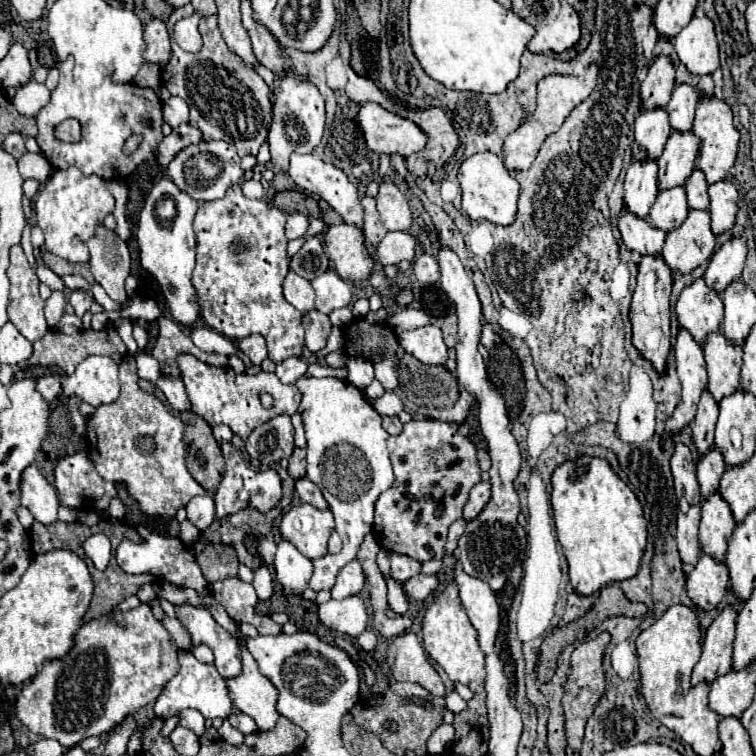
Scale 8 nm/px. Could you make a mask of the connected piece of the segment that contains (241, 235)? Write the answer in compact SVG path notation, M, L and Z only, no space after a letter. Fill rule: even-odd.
M238 184L232 186L220 200L202 202L194 218L196 266L192 272L192 284L196 288L202 320L230 340L242 340L250 334L262 334L268 344L268 356L274 362L286 360L290 356L300 356L304 346L302 314L282 296L282 280L288 272L290 262L290 258L286 256L288 240L284 236L284 222L286 216L276 206L264 200L246 198Z

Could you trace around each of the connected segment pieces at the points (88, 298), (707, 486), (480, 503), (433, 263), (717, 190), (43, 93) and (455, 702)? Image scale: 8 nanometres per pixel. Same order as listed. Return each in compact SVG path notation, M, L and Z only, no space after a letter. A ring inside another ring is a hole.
M72 290L72 292L70 292L70 296L68 296L68 302L74 306L76 316L78 316L78 318L82 318L82 316L90 310L90 306L92 306L94 298L92 298L92 294L90 294L90 292L86 292L86 290Z
M710 448L696 464L698 468L698 484L700 484L700 492L702 496L710 496L712 492L716 492L718 482L722 478L722 472L726 468L726 462L722 462L722 454L718 454L718 450Z
M482 480L470 490L470 498L464 506L464 518L466 520L476 518L484 510L484 506L488 504L488 500L490 500L490 482Z
M422 252L416 260L414 260L414 274L416 278L422 282L422 284L436 284L438 278L440 278L440 272L438 272L438 260L428 254L428 252Z
M730 180L714 182L708 186L710 194L710 216L714 234L722 234L732 228L738 212L738 190Z
M28 82L26 86L20 86L16 90L16 96L12 100L14 108L24 116L36 116L42 106L46 106L50 100L50 90L46 84L40 82Z
M446 692L446 706L448 706L448 710L452 710L454 714L460 714L462 710L466 710L466 702L456 694L456 692Z

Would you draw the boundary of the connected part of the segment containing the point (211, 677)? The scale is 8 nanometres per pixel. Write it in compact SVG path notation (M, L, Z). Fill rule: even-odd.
M184 650L178 652L178 664L180 664L178 674L174 674L174 678L164 686L162 694L158 696L158 700L154 704L154 712L158 718L164 720L170 716L176 716L180 710L186 710L186 708L194 708L194 710L202 712L208 720L228 718L230 714L238 712L230 698L226 680L216 672L216 668L212 664L202 664L190 652L184 652Z

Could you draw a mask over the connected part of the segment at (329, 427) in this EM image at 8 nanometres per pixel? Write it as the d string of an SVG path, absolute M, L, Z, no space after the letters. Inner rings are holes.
M298 378L296 386L302 392L298 412L306 430L306 478L310 478L324 494L336 520L336 532L344 546L340 554L326 554L314 560L314 574L310 580L312 590L330 590L336 582L338 570L356 558L362 538L372 532L374 502L394 484L392 464L388 458L382 416L372 408L366 396L348 380L340 378Z

